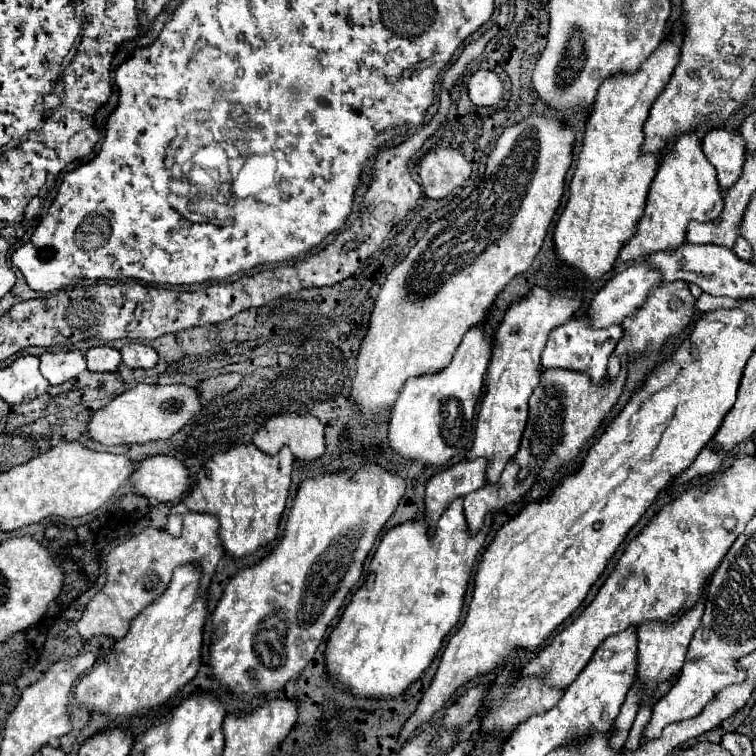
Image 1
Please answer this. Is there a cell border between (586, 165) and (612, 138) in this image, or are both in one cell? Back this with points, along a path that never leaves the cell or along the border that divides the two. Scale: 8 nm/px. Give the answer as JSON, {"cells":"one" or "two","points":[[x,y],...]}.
{"cells":"one","points":[[589,166],[616,144]]}

